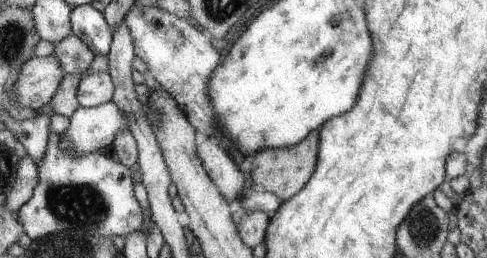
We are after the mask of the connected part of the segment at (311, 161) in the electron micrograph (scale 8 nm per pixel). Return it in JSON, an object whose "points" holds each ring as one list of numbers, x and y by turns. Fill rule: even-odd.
{"points":[[319,130,308,134,300,144,292,148,267,148,253,154,249,159,250,180,254,188,260,188,264,192,270,192,278,196,282,202,298,194,314,176,318,168,319,154]]}

